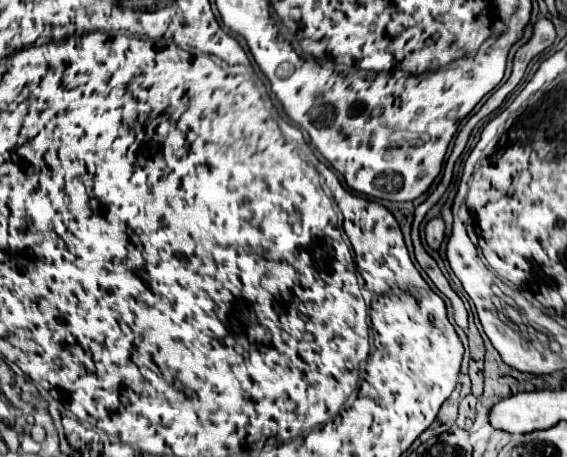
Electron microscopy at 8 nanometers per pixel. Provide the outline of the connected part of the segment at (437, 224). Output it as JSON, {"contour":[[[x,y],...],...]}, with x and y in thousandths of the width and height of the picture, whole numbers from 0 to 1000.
{"contour":[[[764,477],[753,486],[750,495],[750,525],[757,534],[757,543],[774,547],[778,530],[781,530],[781,512],[785,512],[785,490],[778,477]]]}

